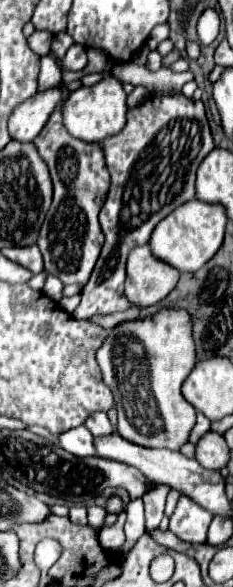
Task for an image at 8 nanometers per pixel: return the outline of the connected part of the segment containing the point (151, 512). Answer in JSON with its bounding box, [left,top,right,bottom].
[142,484,170,530]

